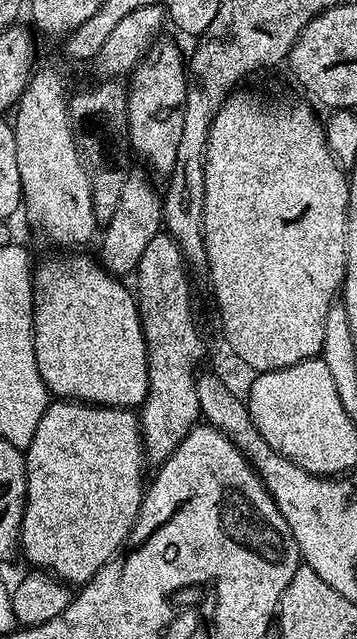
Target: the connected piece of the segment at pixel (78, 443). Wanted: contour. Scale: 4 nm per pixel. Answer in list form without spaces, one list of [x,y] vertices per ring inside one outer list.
[[[56,398],[49,403],[48,408],[42,414],[42,422],[38,422],[38,430],[34,430],[34,438],[30,438],[27,449],[24,452],[24,465],[26,466],[26,498],[24,499],[24,521],[20,527],[19,547],[24,548],[24,556],[29,560],[29,565],[40,570],[50,570],[53,576],[59,576],[61,580],[72,586],[83,586],[97,570],[117,555],[123,549],[128,535],[132,533],[134,522],[140,513],[140,503],[144,500],[146,491],[146,476],[144,480],[144,438],[140,434],[140,417],[135,411],[126,408],[106,408],[95,404],[86,404],[78,400],[65,400]]]

